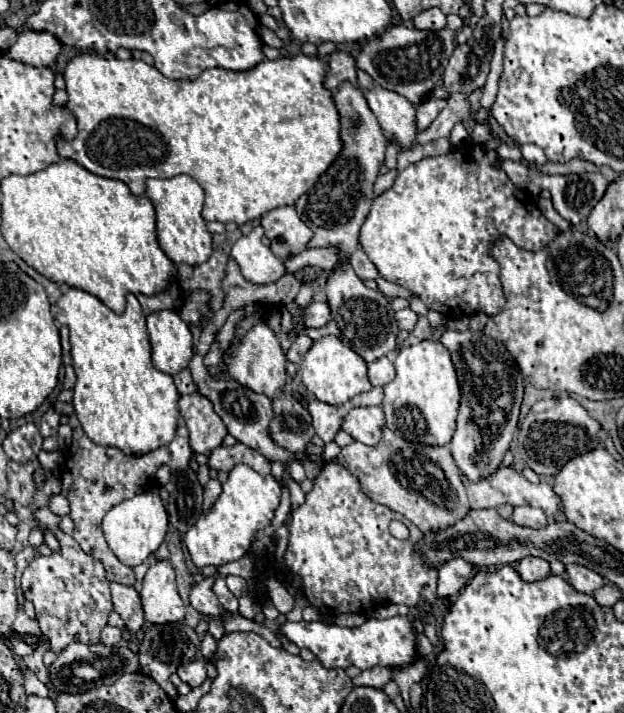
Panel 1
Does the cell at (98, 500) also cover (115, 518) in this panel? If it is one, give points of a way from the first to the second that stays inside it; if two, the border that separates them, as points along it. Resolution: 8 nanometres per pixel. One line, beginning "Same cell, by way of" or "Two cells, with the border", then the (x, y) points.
Two cells, with the border (133, 568), (123, 564), (109, 548), (104, 537), (102, 521), (105, 514), (113, 506), (134, 498), (137, 494), (146, 492), (149, 489)

